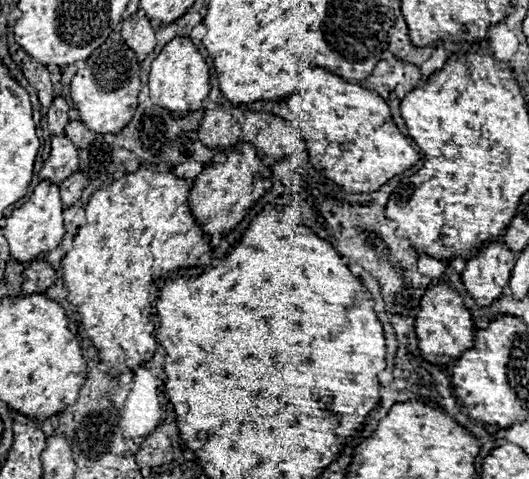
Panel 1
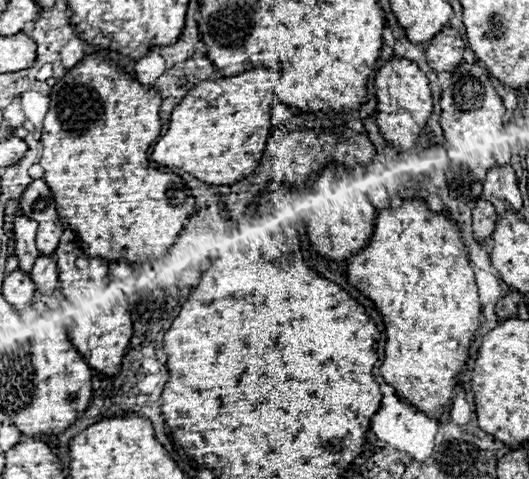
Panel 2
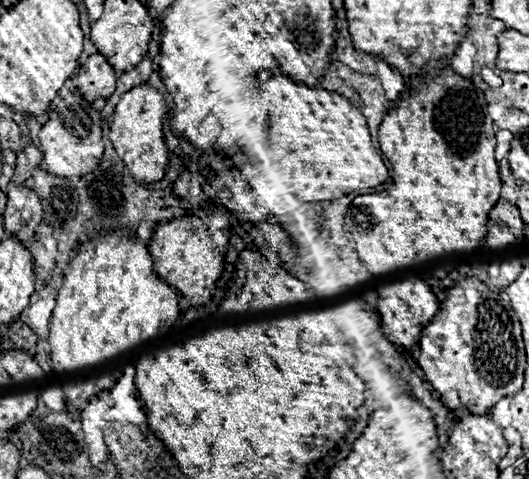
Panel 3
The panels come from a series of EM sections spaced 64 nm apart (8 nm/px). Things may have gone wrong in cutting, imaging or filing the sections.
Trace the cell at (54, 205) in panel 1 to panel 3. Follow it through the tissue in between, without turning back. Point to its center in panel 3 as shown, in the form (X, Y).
(9, 280)

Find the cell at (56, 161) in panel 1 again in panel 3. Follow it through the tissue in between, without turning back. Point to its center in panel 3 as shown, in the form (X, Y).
(24, 213)

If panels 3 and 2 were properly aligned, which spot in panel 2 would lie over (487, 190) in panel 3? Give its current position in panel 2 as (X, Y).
(53, 174)

